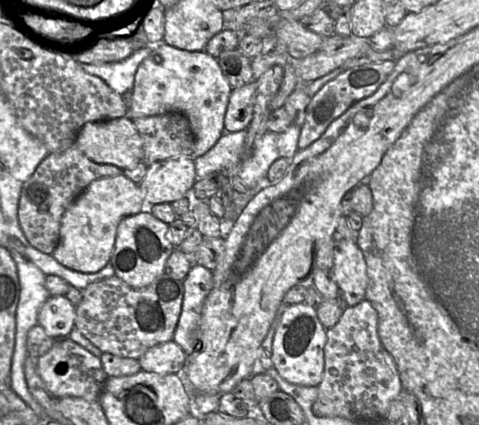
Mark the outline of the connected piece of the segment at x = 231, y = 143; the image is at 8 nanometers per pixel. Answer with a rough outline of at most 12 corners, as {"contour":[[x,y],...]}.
{"contour":[[246,131],[228,133],[194,159],[197,179],[236,172],[244,161]]}

